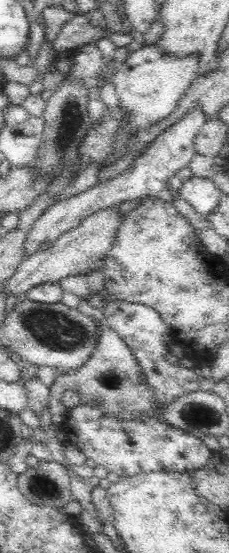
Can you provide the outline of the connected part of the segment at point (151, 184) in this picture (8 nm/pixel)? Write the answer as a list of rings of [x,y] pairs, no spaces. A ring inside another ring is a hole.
[[[192,108],[181,119],[177,119],[171,127],[163,129],[123,173],[119,173],[119,175],[115,175],[115,177],[111,177],[111,179],[107,179],[103,183],[96,183],[81,193],[59,200],[50,208],[47,208],[47,211],[39,216],[31,231],[27,234],[24,243],[26,255],[33,255],[40,249],[39,245],[43,241],[47,243],[55,241],[59,235],[63,235],[71,228],[77,227],[83,219],[97,213],[99,210],[145,196],[157,197],[163,201],[173,201],[171,188],[167,181],[181,167],[188,166],[191,158],[196,154],[193,147],[195,137],[199,133],[201,126],[209,118],[200,109]]]

